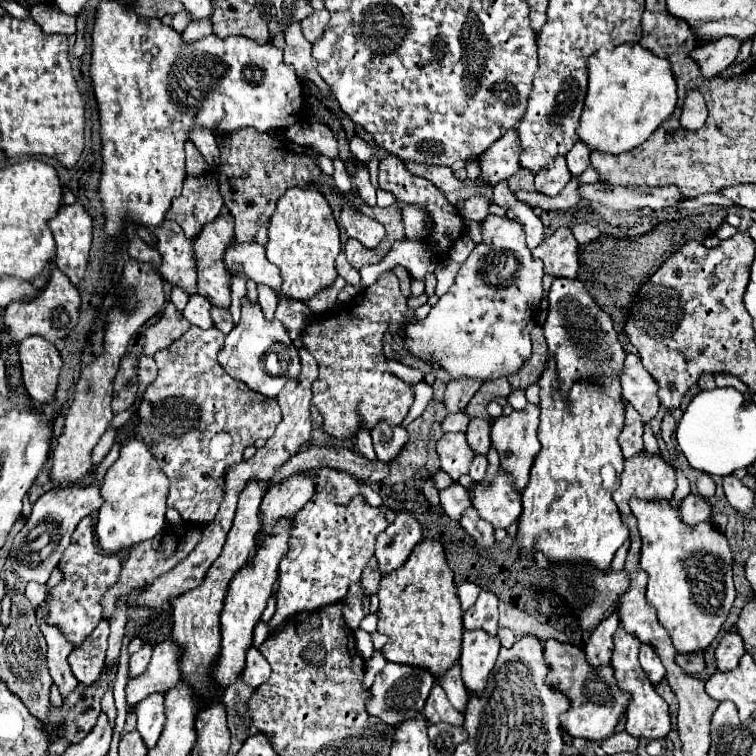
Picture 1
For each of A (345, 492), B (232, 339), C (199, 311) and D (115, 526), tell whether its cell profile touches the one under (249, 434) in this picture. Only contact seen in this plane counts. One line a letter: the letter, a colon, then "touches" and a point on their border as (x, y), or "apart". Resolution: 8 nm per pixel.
A: apart
B: touches (237, 379)
C: touches (201, 328)
D: touches (159, 466)

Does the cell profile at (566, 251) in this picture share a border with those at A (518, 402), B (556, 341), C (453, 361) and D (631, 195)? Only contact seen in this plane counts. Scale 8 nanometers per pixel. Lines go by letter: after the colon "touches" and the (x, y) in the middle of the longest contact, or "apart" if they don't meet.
A: apart
B: touches (565, 277)
C: touches (538, 259)
D: apart

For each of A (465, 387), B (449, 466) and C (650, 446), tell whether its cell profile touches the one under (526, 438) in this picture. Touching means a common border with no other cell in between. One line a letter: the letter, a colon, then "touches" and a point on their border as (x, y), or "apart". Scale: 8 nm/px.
A: apart
B: apart
C: apart

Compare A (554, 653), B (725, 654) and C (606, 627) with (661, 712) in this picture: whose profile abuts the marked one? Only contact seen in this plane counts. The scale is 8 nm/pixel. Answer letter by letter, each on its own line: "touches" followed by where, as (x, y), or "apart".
A: touches (620, 689)
B: apart
C: touches (613, 643)

